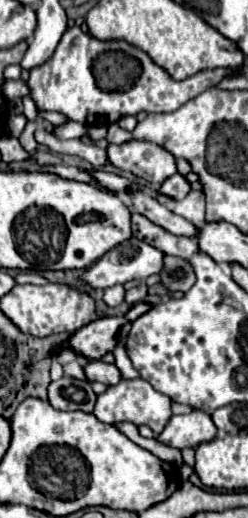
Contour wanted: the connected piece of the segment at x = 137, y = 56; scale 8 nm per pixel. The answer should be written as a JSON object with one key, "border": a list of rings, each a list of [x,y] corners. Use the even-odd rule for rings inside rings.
{"border":[[[72,27],[62,35],[52,59],[30,71],[28,89],[38,111],[58,111],[82,125],[112,125],[140,111],[176,111],[192,97],[218,85],[228,73],[232,69],[210,69],[176,81],[144,51],[126,41],[100,41],[80,27]]]}

